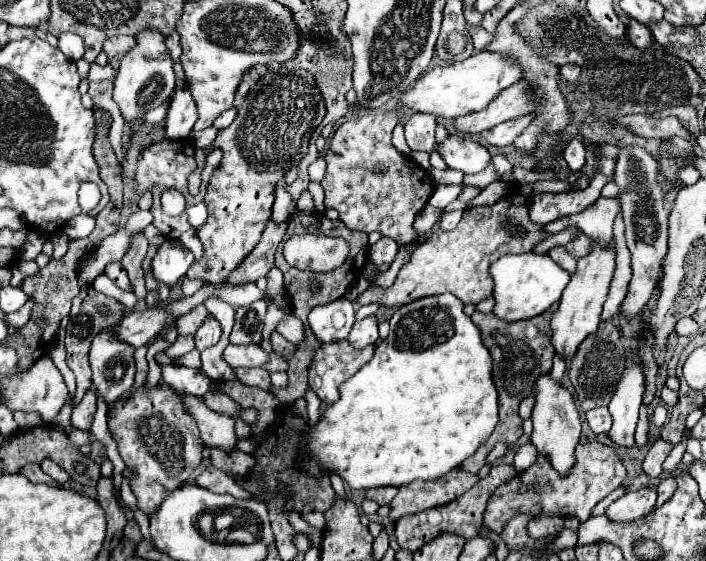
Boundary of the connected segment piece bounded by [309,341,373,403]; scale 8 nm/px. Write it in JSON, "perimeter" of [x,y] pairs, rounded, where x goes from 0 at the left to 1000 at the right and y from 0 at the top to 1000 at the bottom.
{"perimeter":[[[492,608],[455,615],[446,626],[438,654],[438,690],[443,690],[452,711],[475,718],[480,711],[480,686],[492,679],[506,658],[511,658],[511,651],[520,647],[525,636],[528,615],[514,626],[497,622]]]}

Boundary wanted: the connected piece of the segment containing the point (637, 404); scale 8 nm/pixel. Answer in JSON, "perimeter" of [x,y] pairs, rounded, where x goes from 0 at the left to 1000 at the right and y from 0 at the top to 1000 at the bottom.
{"perimeter":[[[888,626],[888,633],[891,633],[888,658],[885,658],[882,676],[877,679],[874,697],[863,718],[868,761],[863,765],[860,779],[865,783],[865,790],[871,790],[877,797],[894,797],[899,790],[897,775],[899,775],[899,761],[905,750],[905,729],[911,718],[911,701],[914,701],[908,654],[897,647],[894,626]]]}

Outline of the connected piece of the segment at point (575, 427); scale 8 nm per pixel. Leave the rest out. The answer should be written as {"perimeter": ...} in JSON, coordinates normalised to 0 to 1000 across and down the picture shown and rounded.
{"perimeter":[[[778,668],[766,672],[758,683],[758,701],[761,715],[755,725],[755,772],[752,772],[752,790],[761,797],[766,815],[775,815],[780,832],[795,847],[806,847],[809,832],[814,829],[814,797],[820,790],[823,775],[823,747],[812,718],[812,704],[792,683],[786,683]]]}

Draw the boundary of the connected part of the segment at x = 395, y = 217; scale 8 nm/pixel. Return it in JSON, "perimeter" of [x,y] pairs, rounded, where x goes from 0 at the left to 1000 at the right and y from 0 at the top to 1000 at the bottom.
{"perimeter":[[[551,194],[545,201],[492,212],[469,244],[460,276],[463,308],[455,330],[460,337],[460,369],[477,373],[494,408],[514,415],[540,412],[568,437],[591,422],[585,394],[610,351],[616,326],[602,301],[591,298],[554,258],[554,234],[565,209],[568,201]]]}

